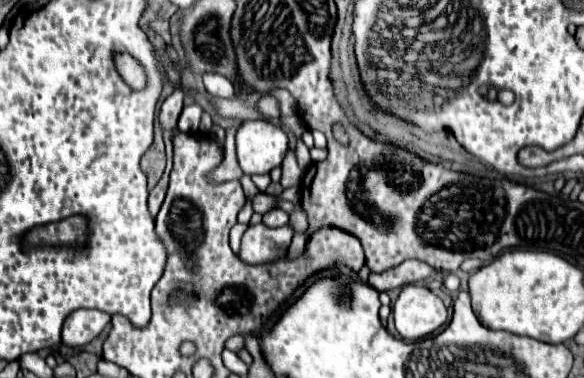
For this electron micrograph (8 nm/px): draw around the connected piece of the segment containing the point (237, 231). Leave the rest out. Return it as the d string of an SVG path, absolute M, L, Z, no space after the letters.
M236 223L236 225L232 227L232 231L230 231L230 247L232 247L234 253L238 253L238 249L240 249L240 239L242 239L242 235L244 235L246 227L248 227L248 225Z

